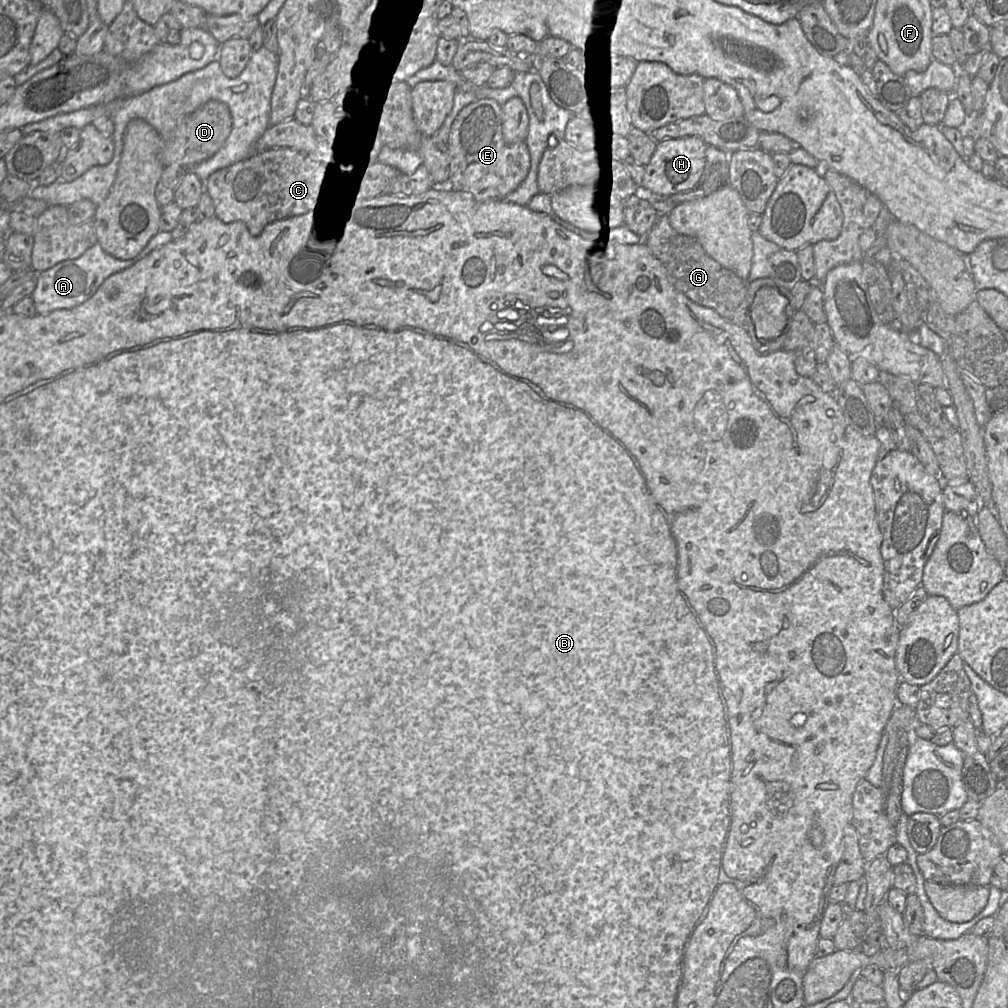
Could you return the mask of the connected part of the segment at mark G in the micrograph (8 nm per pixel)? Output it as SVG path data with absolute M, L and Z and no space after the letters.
M659 214L644 241L663 263L674 286L693 302L715 310L724 319L746 329L746 294L750 281L723 267L694 237L678 233L669 223L669 214Z

